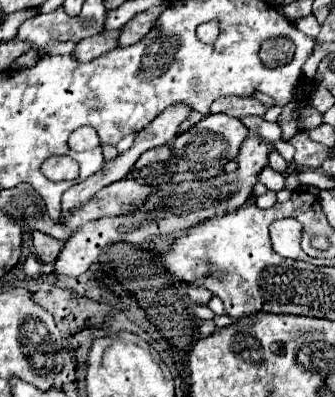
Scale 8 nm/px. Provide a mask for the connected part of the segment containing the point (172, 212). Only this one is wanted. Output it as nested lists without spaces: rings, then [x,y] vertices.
[[[248,135],[244,139],[238,159],[236,159],[238,161],[236,173],[226,173],[226,175],[220,175],[220,177],[214,177],[208,181],[184,181],[184,183],[164,185],[154,195],[150,195],[148,201],[134,213],[128,213],[122,217],[102,217],[98,221],[82,225],[64,243],[64,247],[56,259],[54,271],[60,275],[72,275],[72,277],[82,275],[98,259],[100,251],[106,245],[112,245],[118,241],[126,241],[126,243],[148,241],[152,237],[170,235],[170,233],[182,231],[186,227],[192,227],[198,221],[238,209],[250,197],[252,187],[256,183],[256,175],[268,165],[268,153],[270,153],[270,145],[264,143],[262,137]]]

